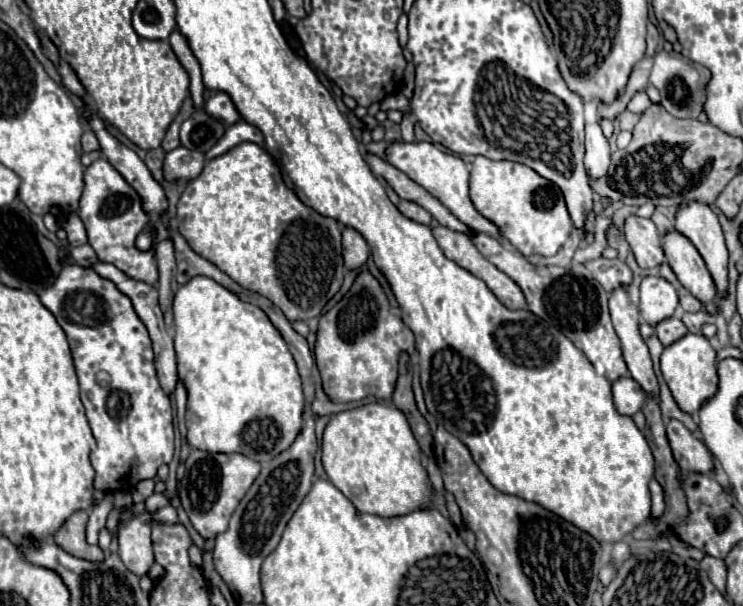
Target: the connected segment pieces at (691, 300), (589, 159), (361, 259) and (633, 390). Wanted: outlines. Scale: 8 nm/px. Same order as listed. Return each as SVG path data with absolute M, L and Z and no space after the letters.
M685 288L679 290L679 304L683 306L685 312L697 312L701 308L701 302L689 290L685 290Z
M587 124L585 126L587 140L585 140L585 170L589 178L597 180L597 176L605 176L605 168L609 168L611 152L609 152L609 142L601 134L599 124Z
M353 228L343 230L343 258L347 270L357 270L369 258L369 246L365 238Z
M623 376L613 382L613 402L617 412L623 416L633 416L637 410L641 410L645 396L647 394L643 388L631 376Z

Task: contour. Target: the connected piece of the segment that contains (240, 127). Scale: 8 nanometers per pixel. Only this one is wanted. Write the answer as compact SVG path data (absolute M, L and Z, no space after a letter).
M239 120L237 124L229 126L229 128L225 130L225 134L221 136L221 140L219 140L205 156L207 156L207 160L217 158L217 156L225 154L227 150L231 150L233 146L237 146L237 144L241 144L241 142L255 142L255 144L261 146L261 144L263 144L263 134L261 134L255 126L251 126L249 122Z

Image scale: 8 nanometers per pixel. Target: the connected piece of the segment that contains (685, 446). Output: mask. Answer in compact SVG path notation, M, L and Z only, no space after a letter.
M671 420L667 424L667 438L681 470L701 474L715 472L715 462L707 446L701 440L697 440L679 420Z

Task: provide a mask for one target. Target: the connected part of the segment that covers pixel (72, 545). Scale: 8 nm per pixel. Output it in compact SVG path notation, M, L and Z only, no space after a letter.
M79 510L75 514L71 514L65 524L53 534L53 540L69 554L89 560L89 562L101 562L103 560L103 552L99 546L89 546L85 542L85 524L87 524L87 512Z

